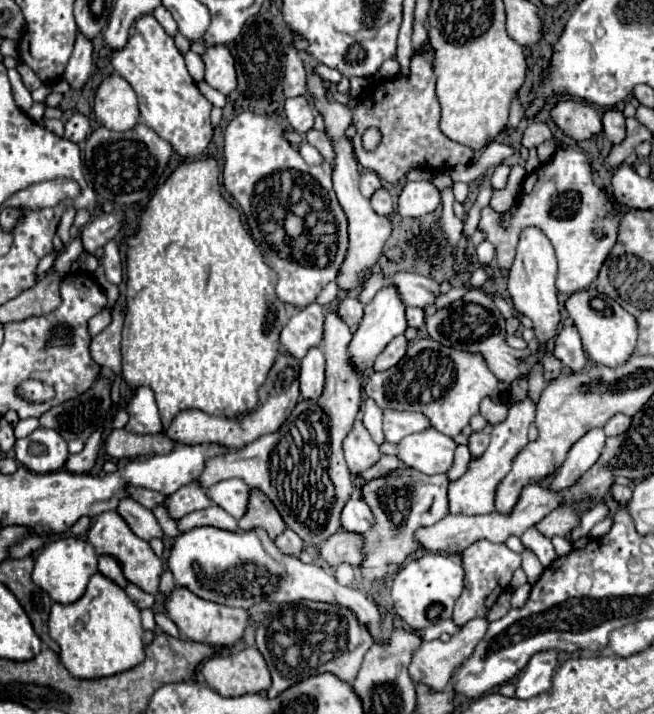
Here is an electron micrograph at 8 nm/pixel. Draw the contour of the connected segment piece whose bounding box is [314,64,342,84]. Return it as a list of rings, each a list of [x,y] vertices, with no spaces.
[[[314,64],[314,70],[324,78],[324,80],[328,80],[328,82],[340,82],[340,74],[338,74],[338,70],[334,70],[334,68],[328,68],[328,66],[324,66],[324,64]]]

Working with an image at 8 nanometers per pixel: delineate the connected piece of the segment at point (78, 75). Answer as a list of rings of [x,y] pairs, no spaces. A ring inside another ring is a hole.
[[[78,34],[74,52],[72,52],[68,66],[66,66],[66,72],[64,72],[64,80],[70,84],[72,90],[82,90],[86,80],[92,74],[92,68],[94,68],[92,42],[82,38],[82,34]]]

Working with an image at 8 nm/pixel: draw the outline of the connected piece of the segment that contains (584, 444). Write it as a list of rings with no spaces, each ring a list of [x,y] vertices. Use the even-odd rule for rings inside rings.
[[[594,428],[588,434],[584,434],[568,452],[566,462],[562,464],[562,468],[556,472],[550,490],[552,492],[562,492],[570,486],[574,486],[580,476],[590,470],[594,466],[594,462],[600,458],[602,448],[604,448],[606,436],[602,428]]]

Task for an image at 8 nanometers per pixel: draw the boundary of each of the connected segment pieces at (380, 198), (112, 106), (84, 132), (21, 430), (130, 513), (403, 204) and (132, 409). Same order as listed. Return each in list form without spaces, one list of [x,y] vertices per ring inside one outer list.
[[[386,188],[378,190],[378,194],[374,194],[374,198],[372,198],[372,208],[374,208],[376,214],[380,214],[380,216],[390,216],[390,214],[392,214],[394,202],[392,202],[392,196],[388,194]]]
[[[118,74],[106,76],[94,98],[94,114],[108,130],[126,132],[134,128],[138,124],[140,110],[132,86]]]
[[[74,114],[72,118],[68,118],[68,122],[66,122],[66,132],[64,132],[66,138],[70,138],[72,142],[82,144],[88,134],[90,134],[90,122],[88,122],[86,116]]]
[[[37,418],[20,420],[14,427],[14,435],[18,438],[24,438],[31,434],[36,428],[40,426]]]
[[[124,498],[118,506],[118,514],[122,514],[122,518],[126,518],[128,526],[134,530],[134,534],[146,542],[150,542],[152,538],[164,538],[164,532],[156,520],[156,516],[152,514],[152,510],[144,508],[142,504],[138,504],[132,498]]]
[[[428,180],[408,182],[398,198],[398,214],[400,216],[420,218],[424,214],[434,212],[438,206],[440,206],[440,192]]]
[[[138,388],[134,398],[126,402],[126,410],[130,416],[126,430],[134,434],[156,434],[162,430],[158,406],[150,388]]]

